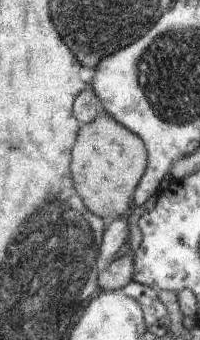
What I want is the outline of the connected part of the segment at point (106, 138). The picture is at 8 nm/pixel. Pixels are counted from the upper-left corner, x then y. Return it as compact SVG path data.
M110 115L96 117L92 123L82 125L76 145L72 149L72 179L84 205L98 217L107 215L124 217L132 207L133 194L147 167L144 141L122 127Z

